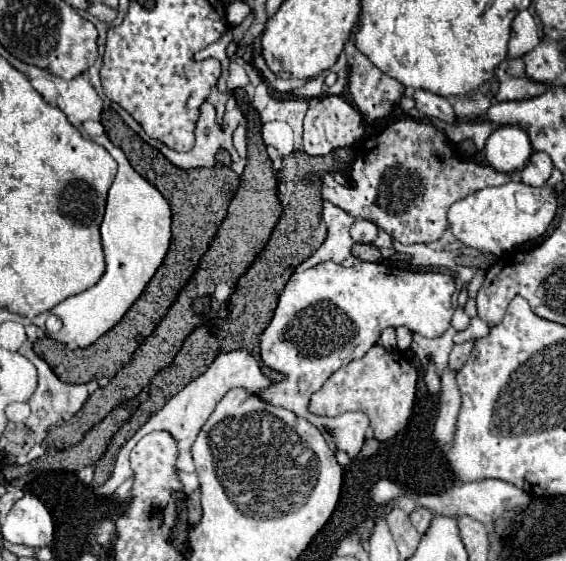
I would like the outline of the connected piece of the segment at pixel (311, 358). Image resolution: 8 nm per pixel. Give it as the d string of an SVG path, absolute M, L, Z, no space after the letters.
M319 263L303 273L293 273L279 297L279 305L275 309L269 327L261 335L263 363L275 371L281 371L285 375L285 381L269 387L263 393L263 399L267 403L293 411L295 415L307 419L319 429L329 431L337 449L343 449L349 457L357 457L365 441L365 431L369 427L367 415L361 411L343 413L337 417L313 415L309 413L311 395L319 391L323 383L337 369L341 369L343 365L347 365L357 357L363 357L379 341L379 335L385 327L405 325L409 331L419 333L423 337L437 337L443 331L447 331L453 317L453 307L451 307L453 293L455 293L455 279L451 275L435 273L435 271L405 271L401 275L395 275L385 263L357 263L349 269L337 263Z

